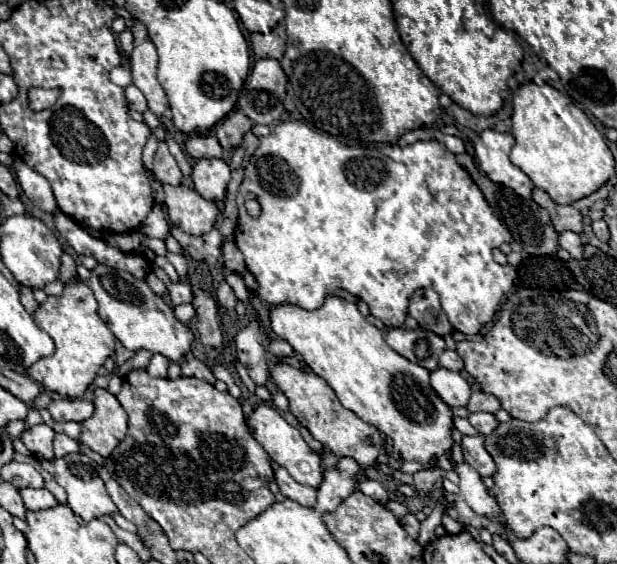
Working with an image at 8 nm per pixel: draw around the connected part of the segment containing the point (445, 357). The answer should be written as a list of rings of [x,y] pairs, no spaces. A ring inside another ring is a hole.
[[[446,349],[442,353],[442,357],[440,357],[440,367],[450,369],[450,371],[462,371],[464,369],[464,361],[462,361],[462,357],[456,351]]]

